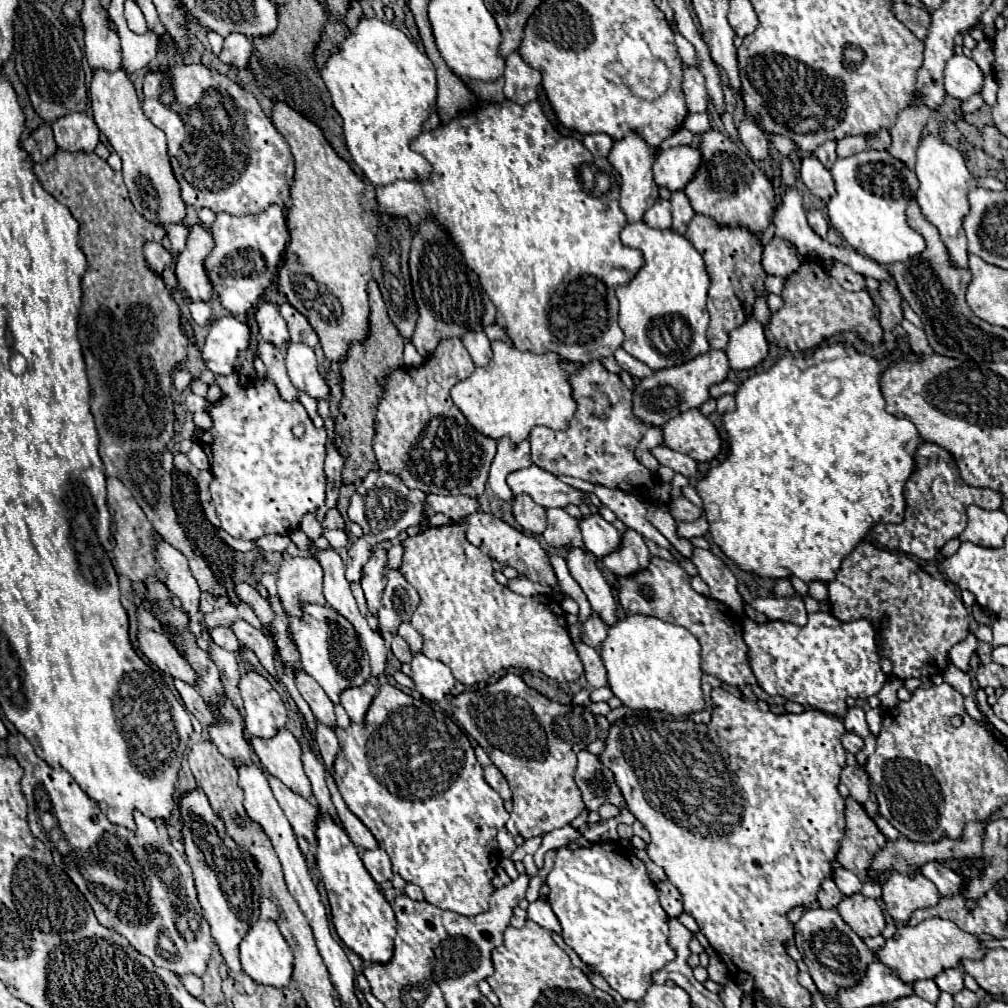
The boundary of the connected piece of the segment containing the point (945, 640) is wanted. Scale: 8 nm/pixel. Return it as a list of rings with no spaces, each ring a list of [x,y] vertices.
[[[860,542],[842,560],[836,578],[828,584],[828,600],[832,604],[830,612],[842,622],[868,618],[876,630],[880,630],[880,620],[884,616],[888,618],[882,632],[882,656],[892,660],[894,676],[900,680],[944,674],[950,664],[950,648],[962,642],[970,632],[970,616],[962,600],[944,580],[922,572],[912,558],[876,548],[870,542]]]

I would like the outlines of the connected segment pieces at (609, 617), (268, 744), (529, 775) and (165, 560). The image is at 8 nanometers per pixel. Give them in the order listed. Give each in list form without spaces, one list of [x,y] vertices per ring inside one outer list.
[[[568,548],[566,562],[572,578],[582,586],[584,594],[588,596],[594,614],[598,614],[608,626],[616,624],[618,620],[616,600],[612,596],[610,584],[604,580],[598,566],[584,554],[582,548]]]
[[[282,728],[274,738],[252,738],[252,746],[270,776],[276,776],[292,792],[304,796],[306,800],[312,798],[310,780],[302,768],[300,742],[292,732]]]
[[[506,674],[496,684],[486,686],[484,692],[472,690],[472,692],[462,692],[454,696],[452,714],[458,720],[460,728],[484,748],[484,752],[490,756],[494,766],[508,780],[514,808],[510,812],[506,828],[514,836],[520,834],[524,838],[532,838],[532,836],[548,834],[556,828],[570,824],[584,810],[580,790],[576,788],[576,782],[574,782],[576,754],[598,738],[596,718],[586,706],[576,706],[576,704],[566,706],[554,700],[548,700],[534,688],[526,686],[526,682],[520,676]]]
[[[154,534],[154,538],[158,540],[156,558],[168,574],[168,580],[166,580],[168,590],[180,598],[182,608],[192,622],[202,622],[204,614],[200,612],[200,588],[196,584],[196,578],[190,572],[188,560],[182,556],[182,552],[166,544],[158,534]]]

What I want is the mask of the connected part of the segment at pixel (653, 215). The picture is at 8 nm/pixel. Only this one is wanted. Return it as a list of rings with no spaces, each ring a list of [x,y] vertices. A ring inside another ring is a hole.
[[[658,198],[656,204],[652,204],[652,208],[648,208],[648,212],[644,212],[644,222],[652,228],[670,228],[672,226],[672,216],[670,216],[670,202]]]

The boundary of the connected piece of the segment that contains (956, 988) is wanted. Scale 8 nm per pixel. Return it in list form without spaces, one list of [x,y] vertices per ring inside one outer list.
[[[950,968],[950,970],[944,970],[942,974],[938,974],[934,978],[934,982],[938,984],[938,988],[942,992],[948,992],[948,994],[956,994],[964,988],[964,982],[962,982],[962,972],[958,968]]]

